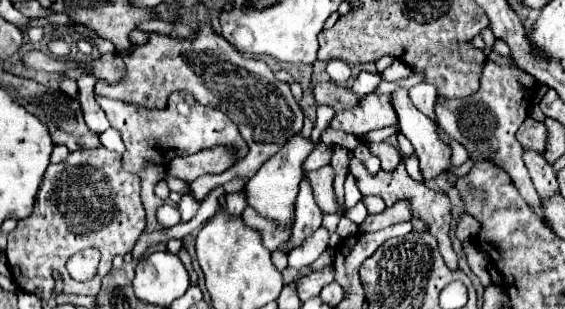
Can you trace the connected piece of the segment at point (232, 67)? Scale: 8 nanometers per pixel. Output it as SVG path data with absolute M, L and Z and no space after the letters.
M198 24L194 40L178 40L160 32L148 32L148 40L144 44L132 44L128 52L120 52L120 58L126 66L122 78L118 82L100 80L94 90L96 94L136 102L148 108L164 108L172 92L186 90L200 104L224 112L240 128L250 152L244 156L244 160L236 162L222 174L198 176L194 182L188 182L188 194L198 204L210 190L236 176L252 178L264 160L274 156L284 146L288 136L302 130L302 110L294 102L290 86L278 80L266 62L244 58L244 54L236 52L236 48L216 34L210 24Z

